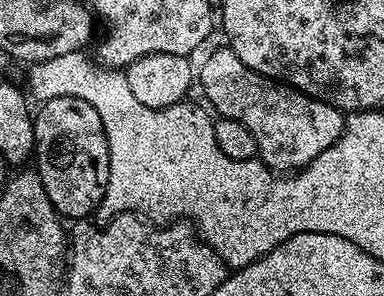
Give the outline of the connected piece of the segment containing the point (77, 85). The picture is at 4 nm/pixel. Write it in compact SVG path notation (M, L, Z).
M78 51L71 55L59 55L55 59L32 62L28 66L27 93L37 103L60 97L78 97L99 111L99 119L103 119L105 124L109 148L109 178L103 199L97 206L95 217L99 219L98 222L110 221L121 213L136 213L157 223L177 223L184 219L193 226L197 236L221 256L221 262L233 271L255 263L285 241L281 209L265 209L261 179L241 177L241 171L233 169L229 163L230 157L223 155L215 141L214 118L208 108L200 109L190 103L172 105L166 109L146 107L144 103L139 103L139 99L135 99L122 70L99 65L87 54Z

